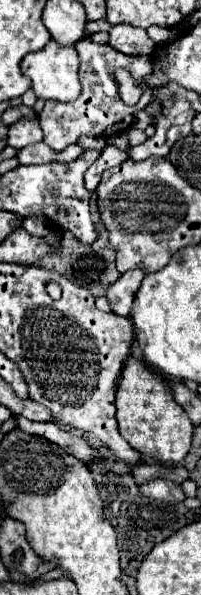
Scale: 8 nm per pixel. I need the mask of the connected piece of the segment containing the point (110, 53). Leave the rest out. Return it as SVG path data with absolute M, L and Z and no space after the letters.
M91 39L79 41L77 51L79 51L79 59L81 59L81 67L79 67L79 79L83 85L81 95L69 103L46 100L43 111L39 113L39 123L41 123L43 135L45 135L45 143L55 151L63 151L67 145L75 143L79 139L79 135L111 137L111 135L119 135L125 129L129 129L133 115L141 109L141 101L135 107L129 107L119 99L113 71L123 67L123 69L131 71L131 75L139 83L143 83L143 79L147 75L151 75L151 71L153 71L153 61L149 55L145 55L145 57L121 55L111 45L97 45Z

